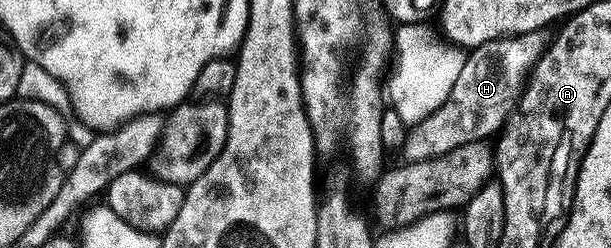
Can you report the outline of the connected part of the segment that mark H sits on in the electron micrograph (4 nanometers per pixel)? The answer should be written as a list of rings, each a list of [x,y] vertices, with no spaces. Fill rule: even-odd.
[[[538,32],[521,33],[517,37],[498,37],[470,50],[464,56],[461,75],[457,75],[457,83],[453,83],[453,91],[449,91],[445,103],[441,103],[437,111],[433,111],[425,119],[421,119],[416,125],[408,128],[407,138],[401,150],[401,156],[404,157],[402,160],[407,163],[429,161],[434,157],[443,157],[449,151],[453,151],[453,147],[494,138],[504,128],[507,118],[511,116],[513,106],[522,92],[531,68],[535,66],[535,62],[544,51],[545,37],[543,41],[543,36],[542,32]]]

